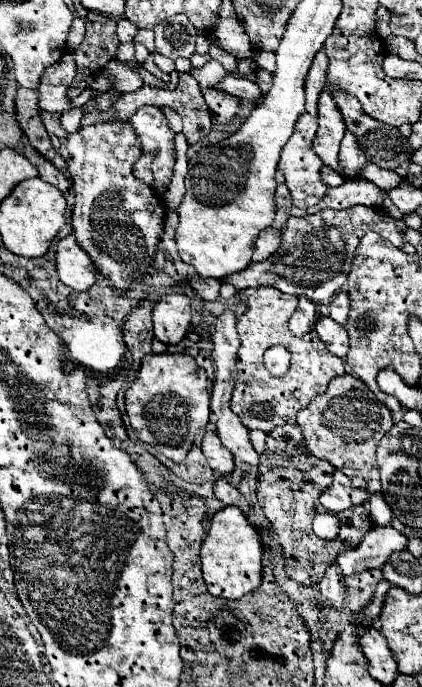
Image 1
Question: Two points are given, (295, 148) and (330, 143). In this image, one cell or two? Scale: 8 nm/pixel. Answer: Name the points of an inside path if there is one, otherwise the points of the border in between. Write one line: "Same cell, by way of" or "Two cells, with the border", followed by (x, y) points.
Two cells, with the border (323, 165), (320, 156), (316, 155), (314, 151), (313, 142), (319, 127), (319, 98), (324, 89), (328, 87)

